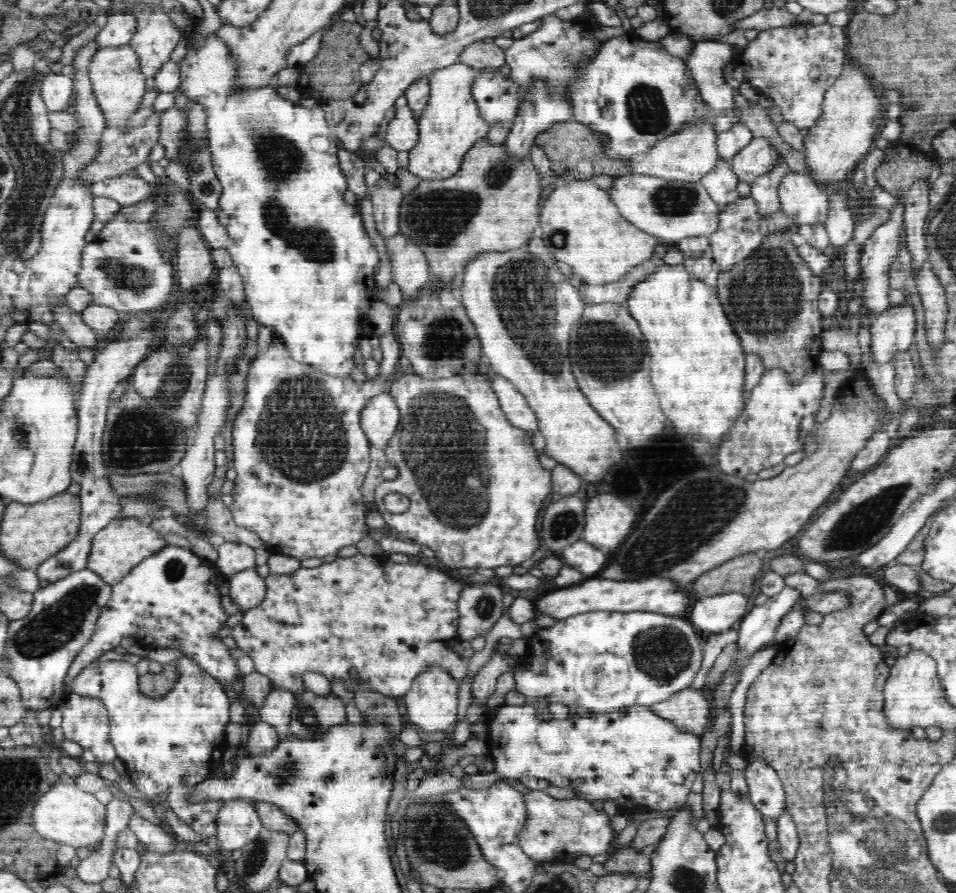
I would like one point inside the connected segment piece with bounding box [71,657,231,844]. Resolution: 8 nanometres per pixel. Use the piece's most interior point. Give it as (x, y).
(171, 744)

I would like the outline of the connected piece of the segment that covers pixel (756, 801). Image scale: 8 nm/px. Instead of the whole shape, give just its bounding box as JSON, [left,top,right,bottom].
[745,759,786,822]

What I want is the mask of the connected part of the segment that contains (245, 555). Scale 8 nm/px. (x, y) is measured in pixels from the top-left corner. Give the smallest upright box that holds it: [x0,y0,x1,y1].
[215,541,256,578]

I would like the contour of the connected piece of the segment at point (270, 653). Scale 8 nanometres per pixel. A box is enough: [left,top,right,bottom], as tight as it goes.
[230,553,470,698]

